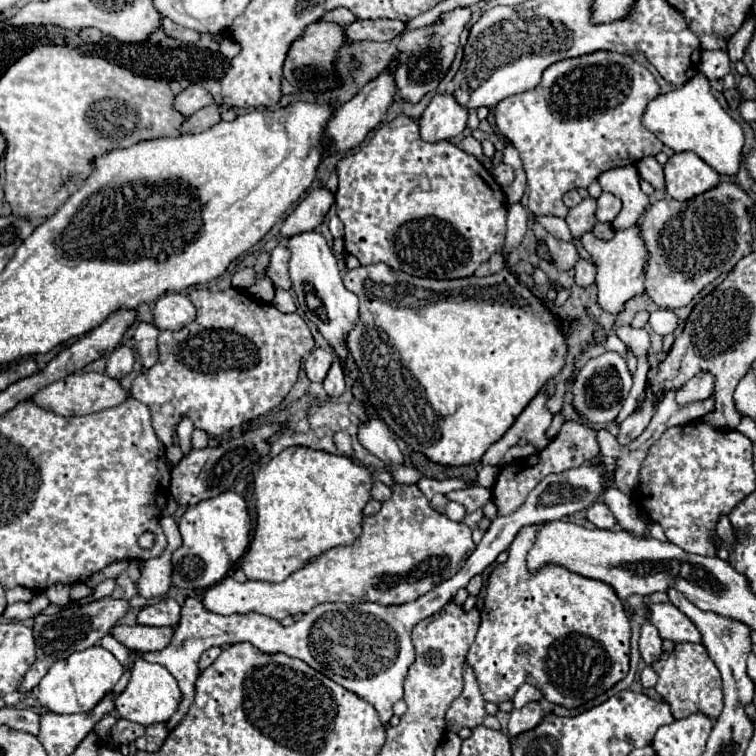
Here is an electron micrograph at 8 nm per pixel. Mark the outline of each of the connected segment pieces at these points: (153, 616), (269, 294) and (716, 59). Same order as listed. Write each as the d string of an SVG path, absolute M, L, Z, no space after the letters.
M162 599L156 605L148 605L138 611L136 621L140 625L152 625L152 627L174 627L180 621L180 605L174 599Z
M260 277L260 281L256 281L256 285L252 285L252 289L248 289L254 297L262 299L262 301L272 301L274 297L274 285L272 281L268 281L268 277Z
M702 51L700 73L708 79L722 79L730 73L730 59L726 51Z

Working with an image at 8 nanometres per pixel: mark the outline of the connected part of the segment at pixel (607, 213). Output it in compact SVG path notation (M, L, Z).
M602 193L598 199L598 221L608 221L612 223L614 217L620 213L622 201L614 197L612 193Z

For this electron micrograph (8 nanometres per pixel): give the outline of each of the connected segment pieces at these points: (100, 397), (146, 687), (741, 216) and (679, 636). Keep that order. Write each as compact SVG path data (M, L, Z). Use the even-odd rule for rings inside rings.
M72 373L44 389L40 389L40 393L36 393L34 401L44 407L44 409L50 409L58 415L64 415L64 417L72 417L72 415L86 415L86 413L98 413L98 411L104 411L108 407L116 407L120 405L122 401L126 401L128 393L126 389L122 389L122 385L108 377L106 373Z
M138 657L134 661L128 687L116 697L114 703L116 703L116 711L120 717L148 727L154 723L166 723L174 715L174 711L178 709L180 699L182 699L182 691L178 689L178 683L170 675L170 671L158 663L148 663L146 659Z
M720 181L716 187L688 201L660 199L642 217L640 227L648 247L646 293L658 307L678 309L688 305L708 283L746 257L752 249L754 201L732 181Z
M650 603L648 611L648 621L658 629L662 639L670 639L674 643L700 643L700 631L672 603Z

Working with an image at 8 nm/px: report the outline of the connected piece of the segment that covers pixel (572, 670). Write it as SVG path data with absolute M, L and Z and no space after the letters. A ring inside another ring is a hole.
M526 525L522 527L514 541L510 543L508 547L508 559L506 563L498 563L496 569L490 573L488 577L488 587L486 587L486 599L484 599L484 609L482 609L482 621L480 621L480 629L478 629L478 635L470 647L470 651L466 653L466 663L472 667L476 679L478 679L478 685L480 685L480 691L484 695L486 701L490 703L502 703L502 701L512 701L516 689L524 683L530 683L530 685L536 685L544 697L550 701L550 703L556 703L556 705L564 705L564 707L580 707L584 705L586 701L590 701L592 697L596 697L598 693L604 693L608 691L610 687L614 687L614 683L618 683L620 679L626 677L628 673L628 655L630 655L630 619L628 619L628 613L624 611L624 605L622 601L618 599L616 591L604 583L604 581L596 581L596 579L588 579L588 577L582 577L578 573L572 573L568 571L566 567L562 565L544 565L540 567L536 573L530 573L528 567L526 567L526 555L530 551L530 547L534 545L536 541L536 533L540 531L542 525Z

